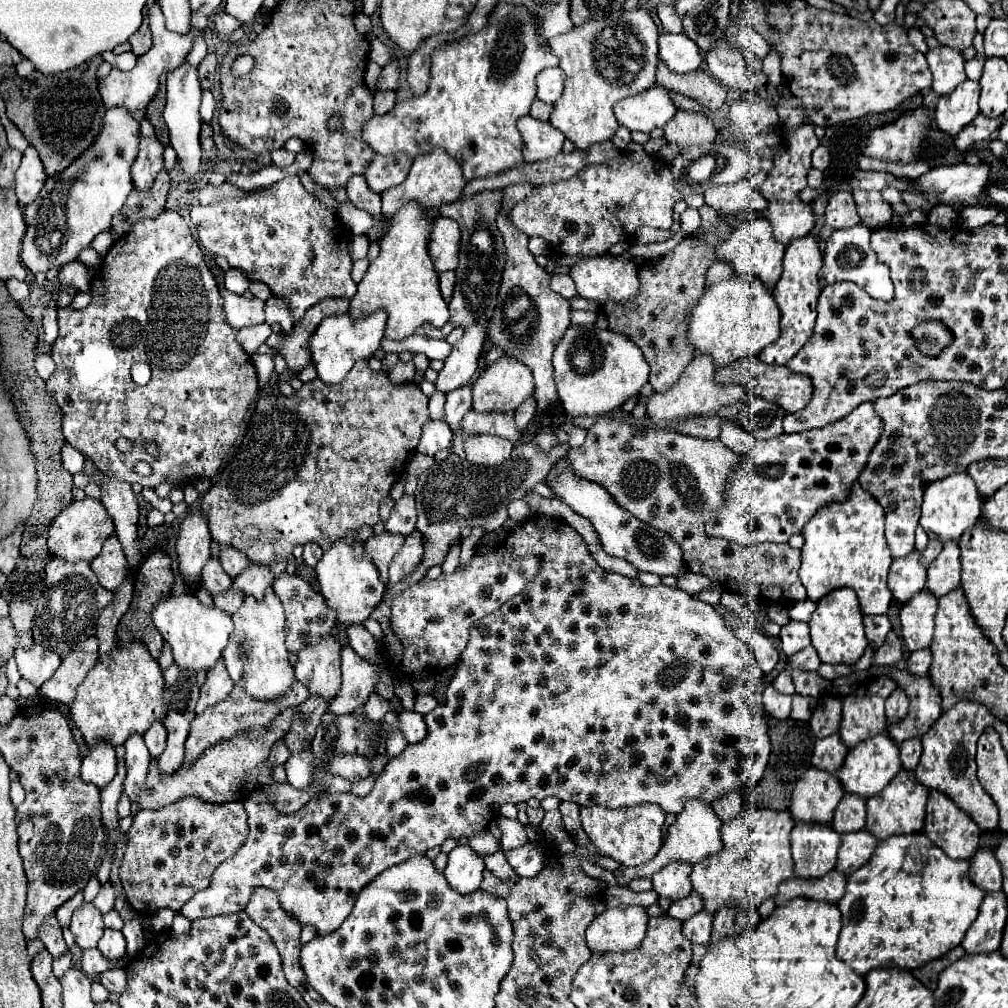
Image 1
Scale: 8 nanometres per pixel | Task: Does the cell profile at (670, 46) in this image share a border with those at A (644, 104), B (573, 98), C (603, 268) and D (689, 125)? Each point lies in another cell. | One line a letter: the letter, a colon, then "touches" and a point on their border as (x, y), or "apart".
A: apart
B: touches (658, 47)
C: apart
D: apart

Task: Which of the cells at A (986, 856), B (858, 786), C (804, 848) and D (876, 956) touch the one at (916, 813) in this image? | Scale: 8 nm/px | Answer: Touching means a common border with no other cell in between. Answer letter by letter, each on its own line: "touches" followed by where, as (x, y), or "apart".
A: apart
B: touches (885, 787)
C: apart
D: touches (900, 834)

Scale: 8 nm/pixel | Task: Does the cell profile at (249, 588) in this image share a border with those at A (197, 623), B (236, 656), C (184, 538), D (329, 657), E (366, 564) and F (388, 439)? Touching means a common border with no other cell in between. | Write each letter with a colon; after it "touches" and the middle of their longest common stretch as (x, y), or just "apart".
A: apart
B: touches (256, 598)
C: apart
D: apart
E: apart
F: touches (260, 565)

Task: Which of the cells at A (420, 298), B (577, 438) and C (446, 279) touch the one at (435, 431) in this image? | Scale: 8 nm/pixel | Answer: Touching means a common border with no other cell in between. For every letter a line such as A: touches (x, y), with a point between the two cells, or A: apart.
A: apart
B: apart
C: apart

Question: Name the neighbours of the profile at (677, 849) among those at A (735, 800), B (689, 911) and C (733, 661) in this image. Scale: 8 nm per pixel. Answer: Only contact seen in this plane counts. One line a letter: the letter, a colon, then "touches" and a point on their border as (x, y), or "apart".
A: touches (716, 814)
B: apart
C: touches (694, 799)

